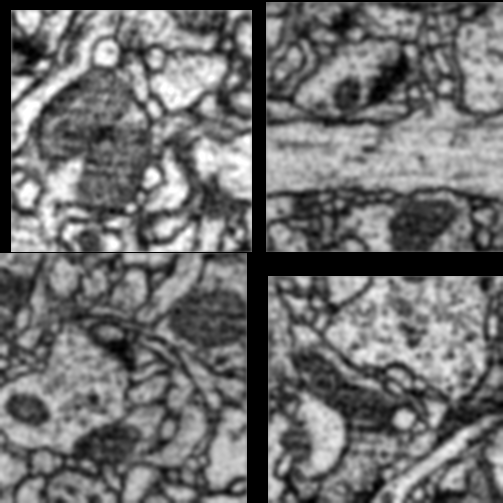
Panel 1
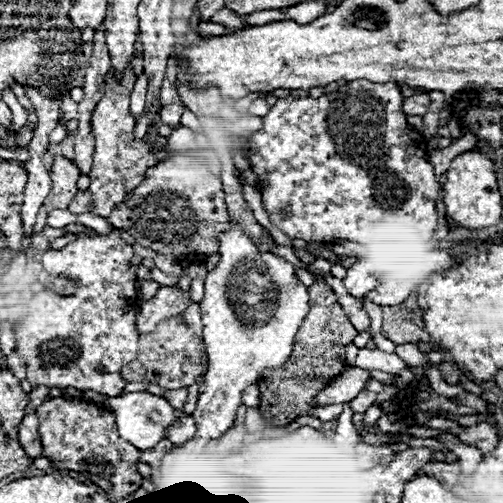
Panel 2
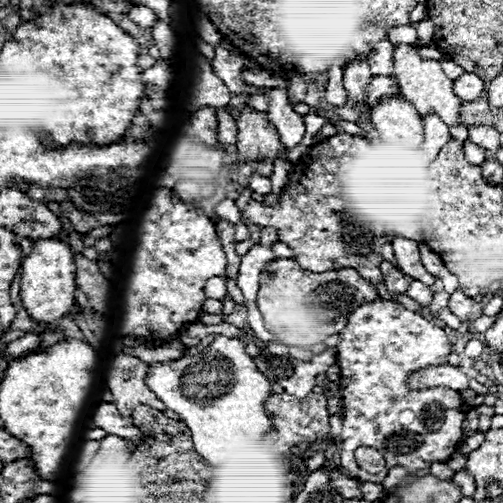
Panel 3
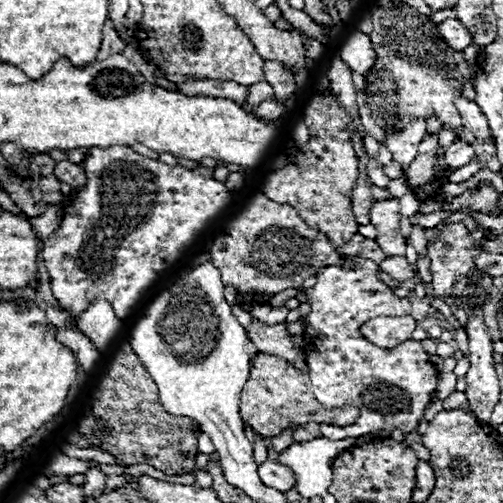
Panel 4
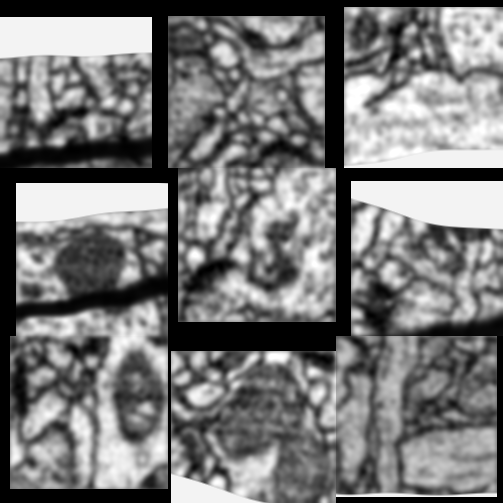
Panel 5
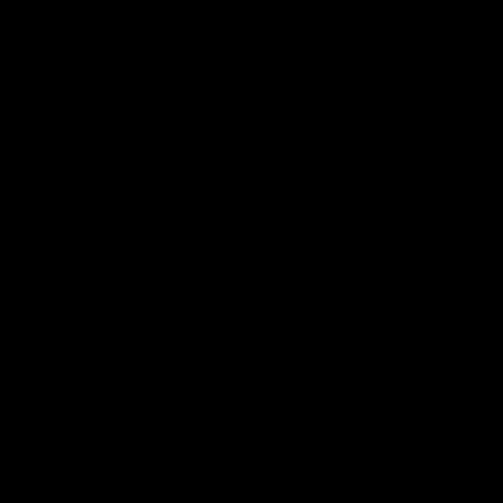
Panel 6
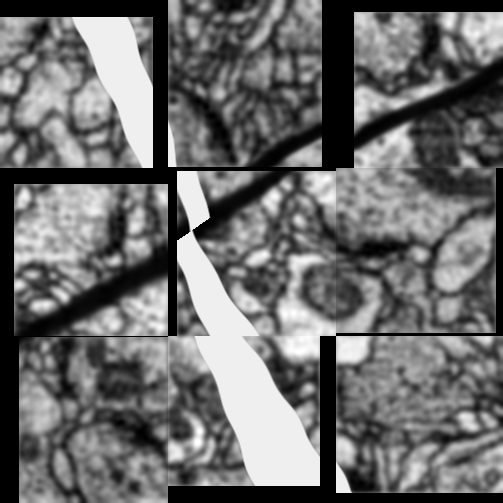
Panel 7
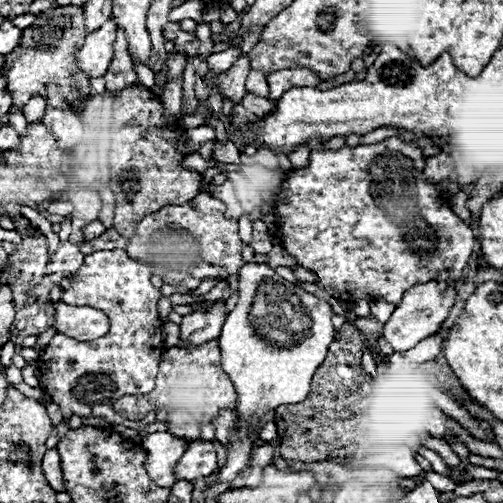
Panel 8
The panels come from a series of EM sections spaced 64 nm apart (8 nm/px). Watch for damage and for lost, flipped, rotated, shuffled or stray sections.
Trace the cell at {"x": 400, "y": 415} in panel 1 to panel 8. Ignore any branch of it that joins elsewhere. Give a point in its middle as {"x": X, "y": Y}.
{"x": 423, "y": 309}

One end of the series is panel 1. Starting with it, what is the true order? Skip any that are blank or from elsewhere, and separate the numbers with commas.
1, 5, 2, 4, 8, 7, 3

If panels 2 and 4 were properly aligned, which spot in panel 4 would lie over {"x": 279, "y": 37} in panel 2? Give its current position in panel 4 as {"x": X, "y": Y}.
{"x": 209, "y": 108}

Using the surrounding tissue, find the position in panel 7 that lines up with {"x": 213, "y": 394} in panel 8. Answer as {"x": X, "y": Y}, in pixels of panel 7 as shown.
{"x": 202, "y": 369}

